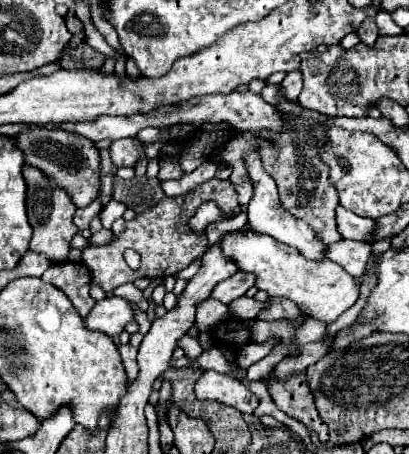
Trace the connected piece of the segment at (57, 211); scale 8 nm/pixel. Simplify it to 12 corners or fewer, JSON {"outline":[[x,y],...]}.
{"outline":[[24,165],[30,249],[64,261],[76,205]]}

